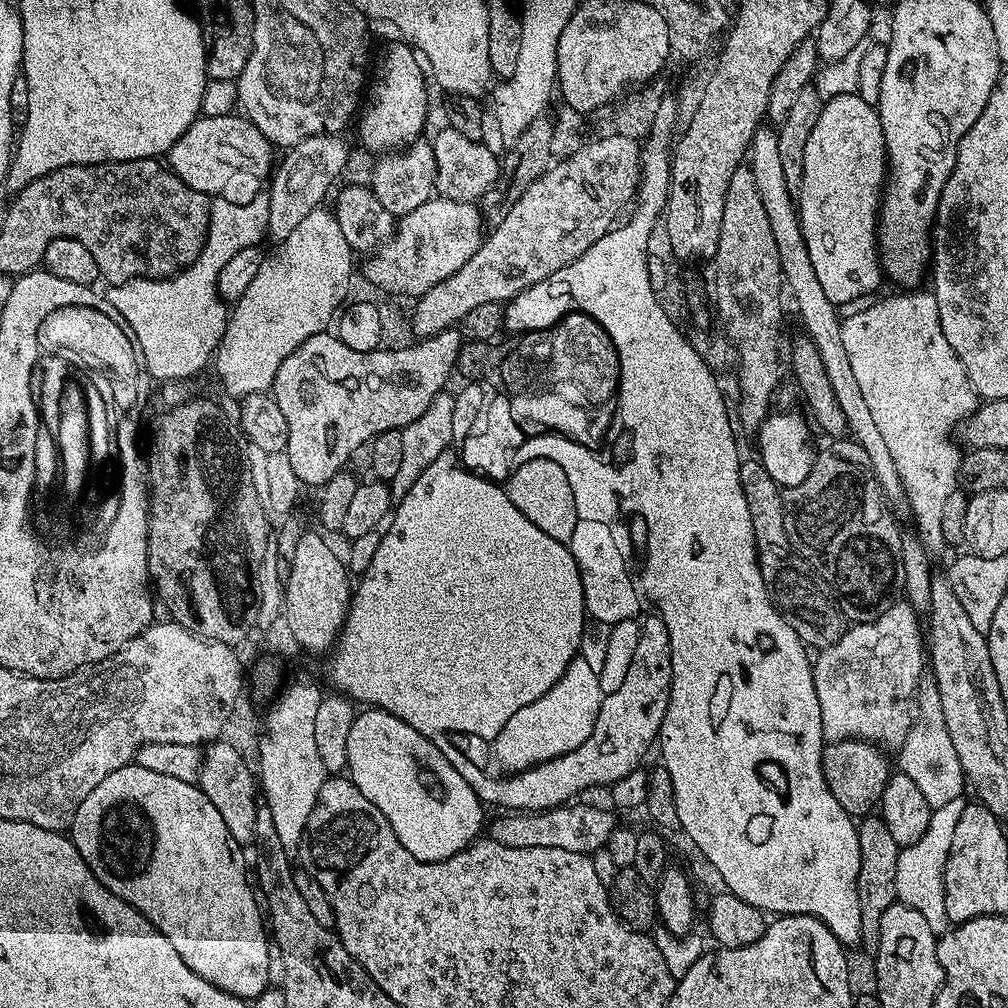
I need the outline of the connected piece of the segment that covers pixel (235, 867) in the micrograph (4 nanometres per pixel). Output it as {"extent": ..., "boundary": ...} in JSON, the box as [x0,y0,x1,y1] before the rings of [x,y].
{"extent":[70,762,270,1002],"boundary":[[[135,762],[130,763],[124,768],[114,770],[106,778],[102,778],[102,782],[98,782],[98,786],[94,786],[90,794],[86,794],[86,802],[82,802],[82,806],[78,806],[78,814],[74,814],[70,839],[78,850],[78,854],[82,854],[82,858],[98,878],[98,882],[102,882],[102,886],[106,886],[115,896],[137,908],[159,932],[166,934],[166,938],[170,938],[170,943],[174,945],[174,950],[178,950],[182,962],[186,962],[186,966],[190,966],[194,974],[206,978],[206,982],[218,986],[222,991],[249,1002],[255,1001],[256,996],[269,987],[270,932],[262,915],[261,901],[250,883],[249,865],[247,868],[246,865],[240,864],[241,844],[234,842],[234,838],[230,838],[230,830],[226,830],[226,822],[222,822],[222,814],[218,814],[214,802],[210,802],[210,798],[206,798],[204,791],[196,784],[181,782],[178,778],[169,778],[167,774],[158,774],[154,770],[146,770],[138,766]]]}

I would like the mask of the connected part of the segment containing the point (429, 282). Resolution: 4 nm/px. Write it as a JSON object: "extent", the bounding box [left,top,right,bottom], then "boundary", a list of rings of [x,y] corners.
{"extent":[364,194,486,298],"boundary":[[[436,194],[416,210],[410,211],[405,216],[399,217],[396,233],[393,234],[392,240],[388,240],[368,261],[364,264],[364,276],[376,288],[381,288],[384,292],[397,292],[400,296],[412,296],[418,298],[430,290],[430,286],[438,286],[454,270],[462,270],[466,262],[479,248],[480,243],[486,235],[484,220],[480,217],[480,212],[476,209],[477,205],[470,200],[451,200],[445,196]]]}

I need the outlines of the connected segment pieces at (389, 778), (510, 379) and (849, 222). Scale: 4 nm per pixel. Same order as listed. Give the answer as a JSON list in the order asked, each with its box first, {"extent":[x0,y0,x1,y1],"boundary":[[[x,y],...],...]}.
[{"extent":[346,708,485,862],"boundary":[[[381,708],[357,711],[346,742],[347,775],[390,822],[390,830],[422,862],[438,862],[461,852],[481,835],[485,805],[470,783],[428,740]]]},{"extent":[500,311,620,440],"boundary":[[[575,311],[563,316],[553,325],[551,332],[545,328],[529,329],[517,340],[520,341],[509,347],[508,356],[500,366],[500,379],[503,391],[509,394],[509,405],[517,412],[520,421],[533,420],[534,423],[540,424],[545,420],[544,408],[550,404],[550,384],[547,378],[554,378],[554,416],[550,424],[551,431],[565,436],[575,427],[576,439],[596,440],[596,434],[603,423],[604,410],[612,412],[618,407],[620,359],[609,332],[593,316]]]},{"extent":[798,92,888,306],"boundary":[[[856,92],[842,94],[823,101],[818,114],[818,122],[814,122],[814,126],[810,130],[810,138],[806,138],[806,154],[802,158],[802,182],[798,193],[798,211],[800,214],[800,229],[804,235],[806,250],[810,250],[810,262],[814,266],[814,274],[818,274],[818,283],[821,284],[823,292],[826,293],[826,298],[830,298],[830,302],[834,305],[843,306],[843,304],[850,303],[851,300],[861,299],[860,301],[863,301],[865,298],[871,297],[873,295],[871,292],[880,284],[880,276],[882,280],[878,251],[878,213],[880,211],[882,189],[886,183],[887,162],[888,155],[886,154],[886,144],[882,134],[882,122],[880,121],[879,111],[873,105],[866,103]]]}]

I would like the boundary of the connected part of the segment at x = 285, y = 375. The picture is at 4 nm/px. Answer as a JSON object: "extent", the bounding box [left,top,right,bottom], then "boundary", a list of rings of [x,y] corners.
{"extent":[270,326,462,486],"boundary":[[[453,326],[427,338],[417,339],[409,348],[381,346],[373,352],[350,350],[331,331],[325,330],[306,338],[290,358],[278,366],[270,394],[286,418],[288,447],[286,449],[301,485],[323,486],[334,474],[345,471],[348,459],[383,431],[403,429],[420,418],[432,400],[445,391],[448,375],[453,375],[462,337]]]}

